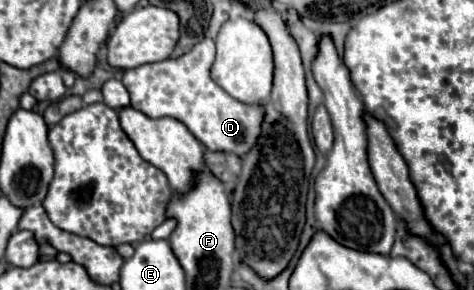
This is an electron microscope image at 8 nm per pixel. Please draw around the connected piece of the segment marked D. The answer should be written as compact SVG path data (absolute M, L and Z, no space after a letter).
M203 38L179 58L167 58L125 70L123 84L131 94L131 106L145 116L171 116L183 122L189 132L209 150L235 152L237 156L243 156L251 150L251 144L255 144L255 136L259 136L259 120L263 120L263 108L243 104L223 92L209 76L213 60L215 42L211 38Z

